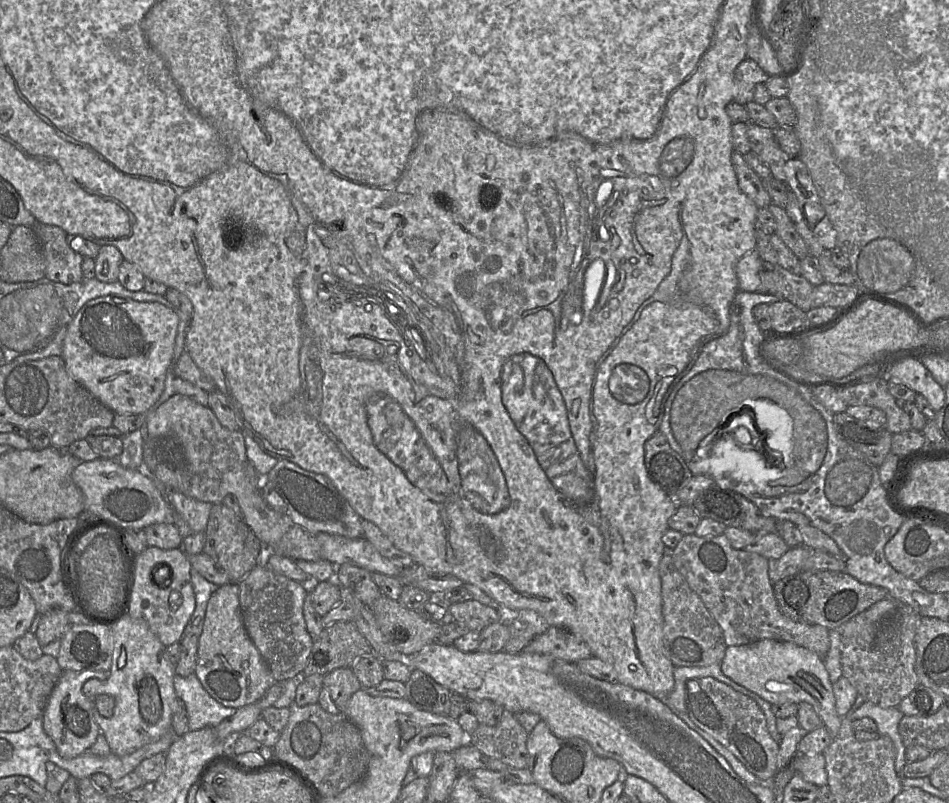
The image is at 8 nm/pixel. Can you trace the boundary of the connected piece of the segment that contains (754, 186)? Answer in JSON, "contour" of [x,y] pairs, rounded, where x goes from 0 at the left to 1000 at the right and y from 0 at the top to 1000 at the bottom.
{"contour":[[[772,189],[771,205],[777,219],[780,237],[786,242],[799,259],[807,259],[813,253],[810,240],[801,222],[783,198],[783,193]]]}

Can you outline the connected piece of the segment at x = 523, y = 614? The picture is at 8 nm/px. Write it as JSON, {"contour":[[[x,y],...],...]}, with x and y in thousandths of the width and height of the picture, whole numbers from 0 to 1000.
{"contour":[[[527,758],[527,767],[537,785],[537,795],[529,811],[537,814],[550,811],[553,804],[580,781],[576,773],[562,760]]]}

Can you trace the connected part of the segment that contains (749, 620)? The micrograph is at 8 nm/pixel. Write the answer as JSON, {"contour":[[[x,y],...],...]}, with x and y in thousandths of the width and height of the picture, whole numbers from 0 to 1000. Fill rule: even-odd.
{"contour":[[[720,666],[709,684],[711,706],[762,786],[765,804],[790,802],[803,796],[835,800],[868,819],[875,807],[870,781],[836,773],[821,760],[809,717],[809,696],[795,687],[774,684],[766,669]]]}

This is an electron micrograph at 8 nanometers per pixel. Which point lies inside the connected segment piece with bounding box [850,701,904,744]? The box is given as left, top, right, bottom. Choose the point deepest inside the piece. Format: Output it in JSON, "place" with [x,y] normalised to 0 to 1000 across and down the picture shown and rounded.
{"place":[935,897]}

